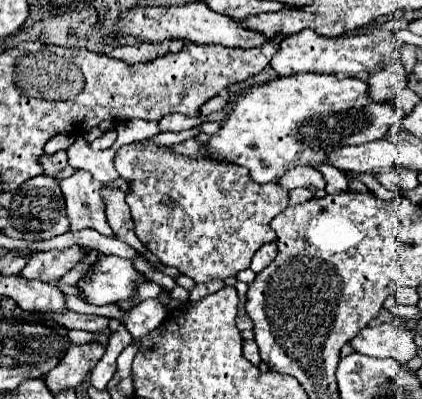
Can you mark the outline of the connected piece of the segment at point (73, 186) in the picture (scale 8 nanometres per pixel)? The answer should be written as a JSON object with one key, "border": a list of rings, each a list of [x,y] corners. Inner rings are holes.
{"border":[[[77,170],[71,178],[63,178],[59,186],[67,204],[71,230],[95,228],[105,236],[113,236],[113,230],[105,220],[105,200],[101,196],[103,182],[95,180],[85,170]]]}

